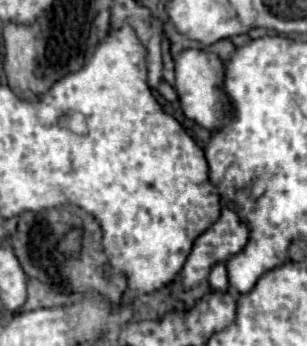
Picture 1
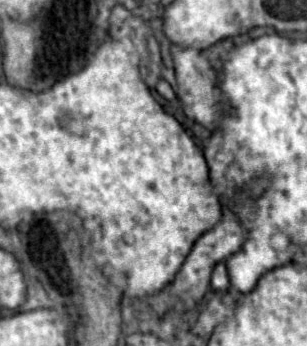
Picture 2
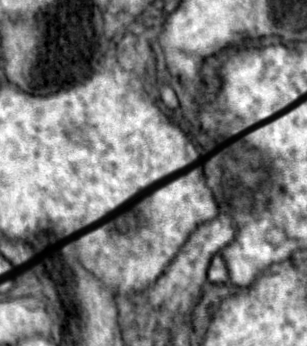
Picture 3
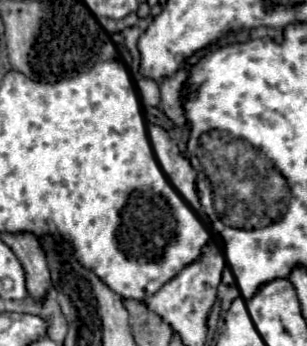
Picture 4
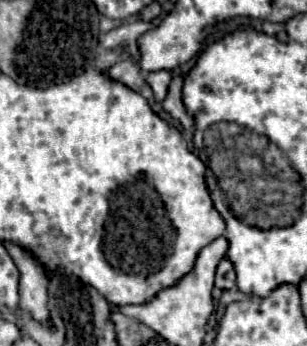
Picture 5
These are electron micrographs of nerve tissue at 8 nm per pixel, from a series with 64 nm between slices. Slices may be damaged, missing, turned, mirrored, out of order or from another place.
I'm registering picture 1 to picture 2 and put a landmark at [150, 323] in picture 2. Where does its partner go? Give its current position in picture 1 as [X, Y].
[150, 323]

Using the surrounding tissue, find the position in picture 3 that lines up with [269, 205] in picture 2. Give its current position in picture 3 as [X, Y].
[266, 199]

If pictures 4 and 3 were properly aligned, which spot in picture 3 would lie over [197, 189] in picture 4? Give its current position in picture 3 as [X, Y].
[202, 172]

